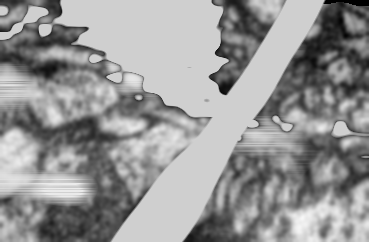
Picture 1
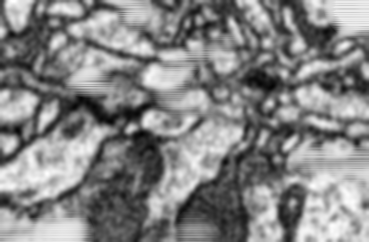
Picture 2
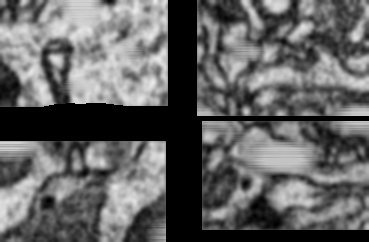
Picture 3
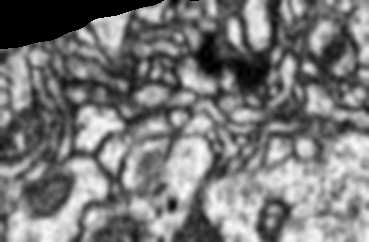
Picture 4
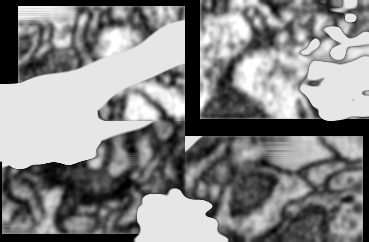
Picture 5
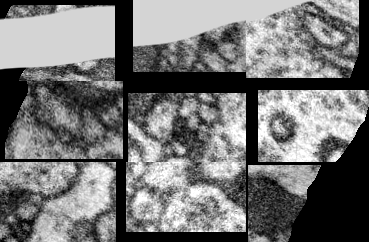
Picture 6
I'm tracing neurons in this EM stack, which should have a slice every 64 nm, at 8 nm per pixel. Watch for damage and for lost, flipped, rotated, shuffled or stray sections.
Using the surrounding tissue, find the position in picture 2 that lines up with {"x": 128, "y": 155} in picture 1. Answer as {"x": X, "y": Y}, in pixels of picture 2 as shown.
{"x": 179, "y": 154}

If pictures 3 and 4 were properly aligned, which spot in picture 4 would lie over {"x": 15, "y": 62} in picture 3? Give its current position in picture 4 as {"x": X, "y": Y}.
{"x": 230, "y": 232}

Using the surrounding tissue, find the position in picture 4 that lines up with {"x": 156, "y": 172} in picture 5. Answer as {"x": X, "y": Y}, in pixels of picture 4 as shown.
{"x": 294, "y": 48}

